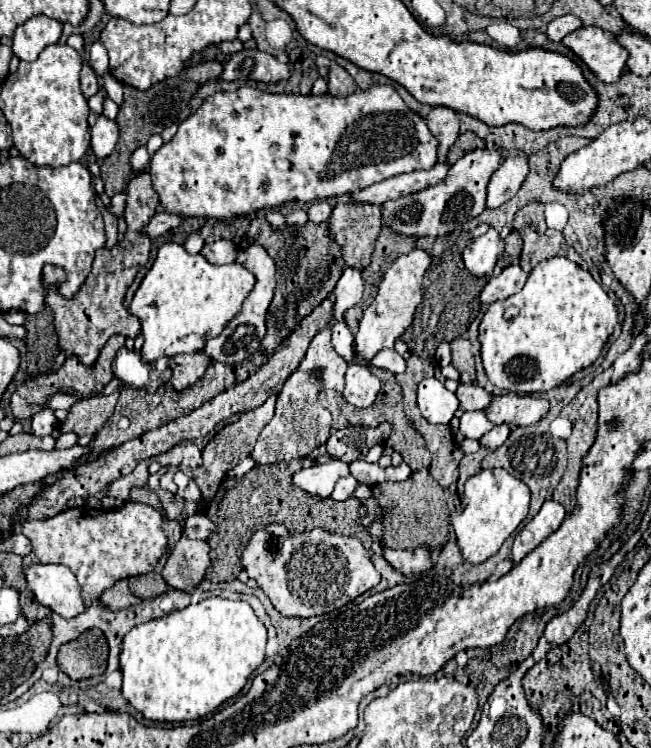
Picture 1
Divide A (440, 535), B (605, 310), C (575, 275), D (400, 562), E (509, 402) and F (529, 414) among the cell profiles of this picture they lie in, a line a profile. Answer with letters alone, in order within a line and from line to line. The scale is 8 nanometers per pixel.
A
B C
D
E F

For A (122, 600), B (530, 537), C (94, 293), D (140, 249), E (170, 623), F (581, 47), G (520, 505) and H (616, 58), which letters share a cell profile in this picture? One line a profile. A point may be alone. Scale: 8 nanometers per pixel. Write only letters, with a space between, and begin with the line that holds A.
A
B
C D
E
F H
G

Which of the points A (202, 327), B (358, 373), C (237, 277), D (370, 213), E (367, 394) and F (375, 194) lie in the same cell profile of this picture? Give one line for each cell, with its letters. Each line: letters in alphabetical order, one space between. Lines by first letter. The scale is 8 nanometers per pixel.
A C
B E
D
F

